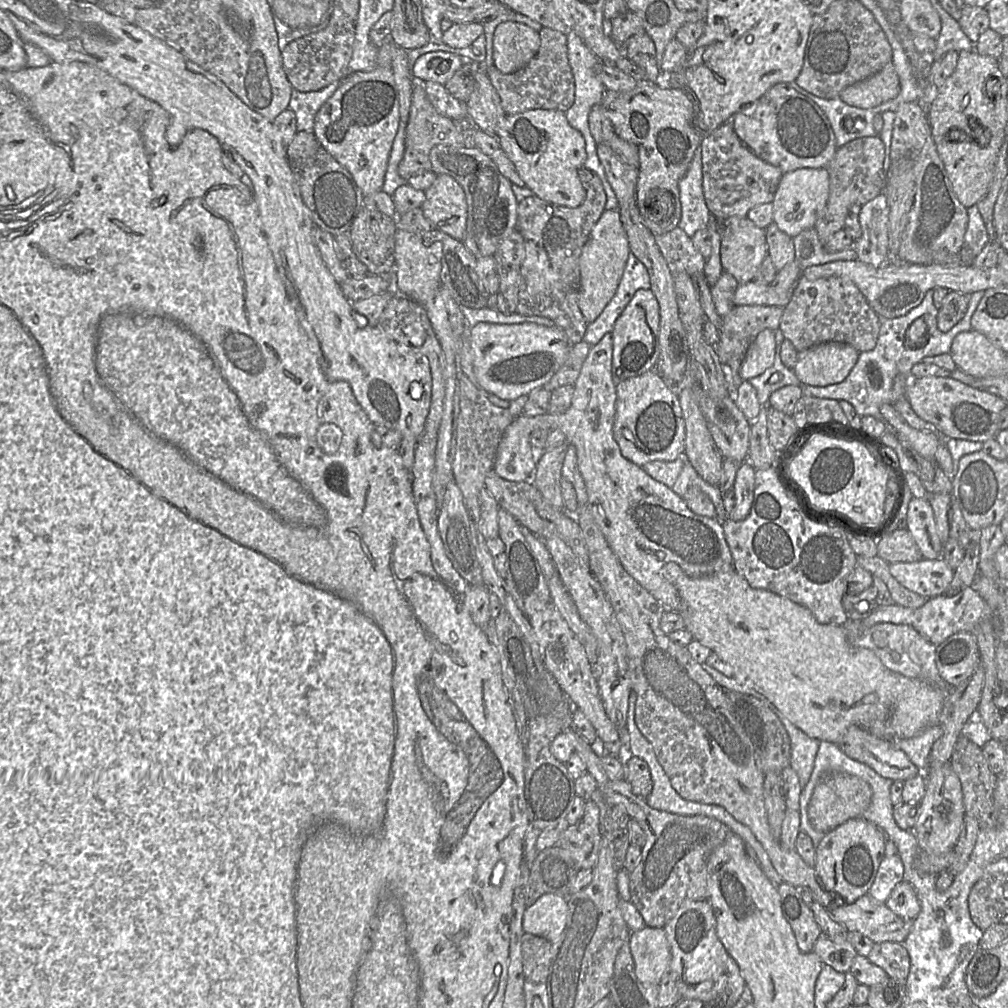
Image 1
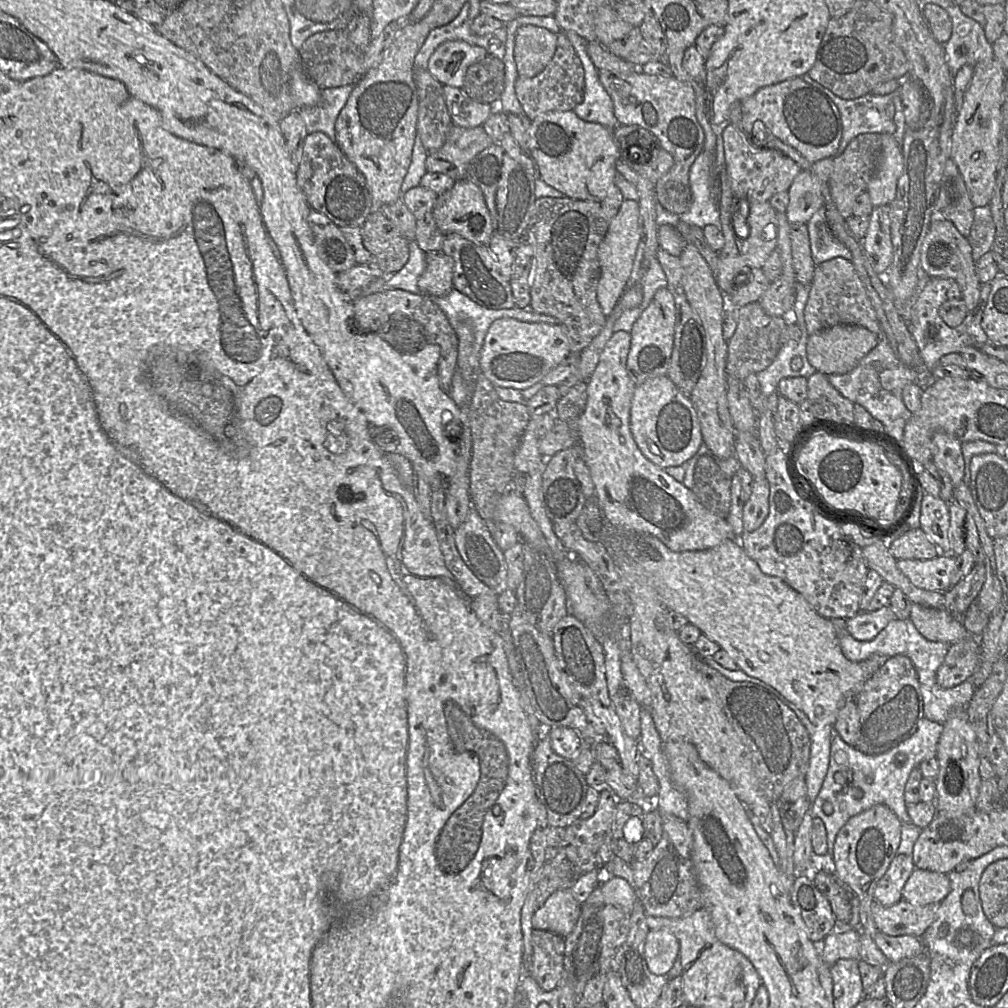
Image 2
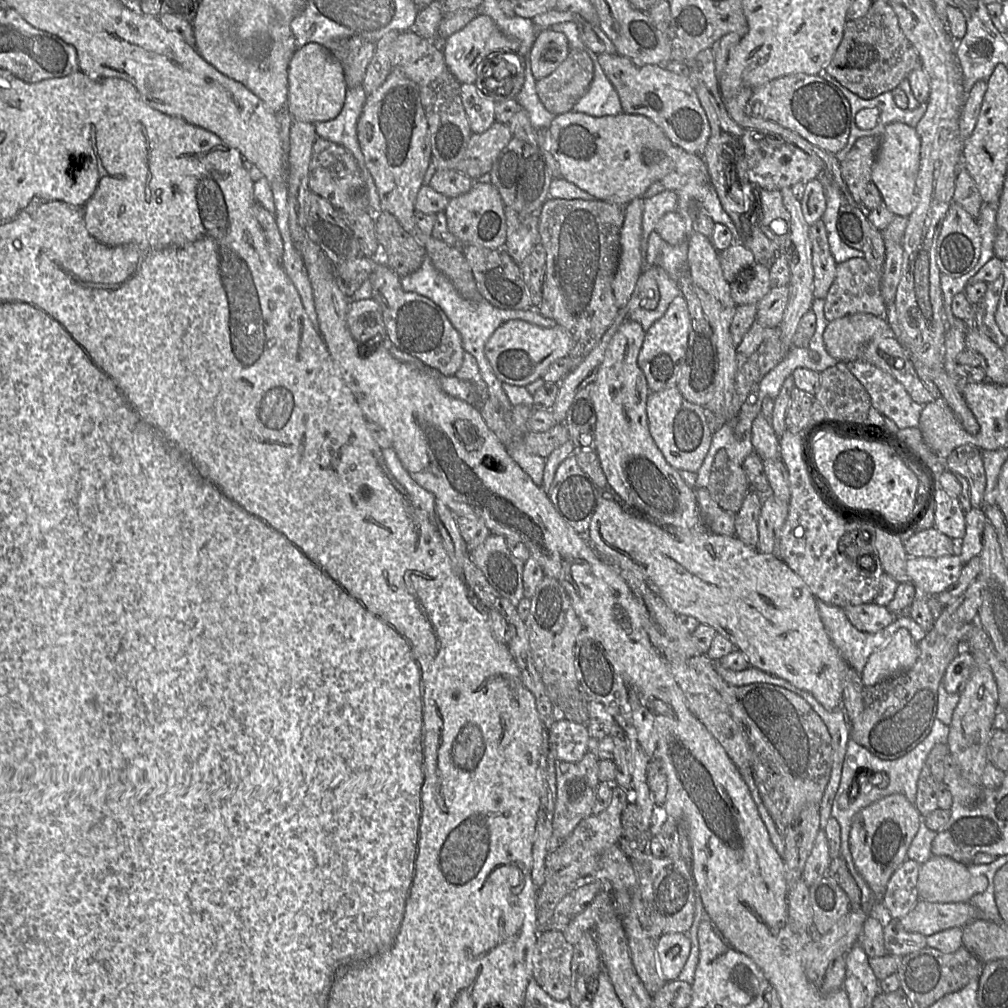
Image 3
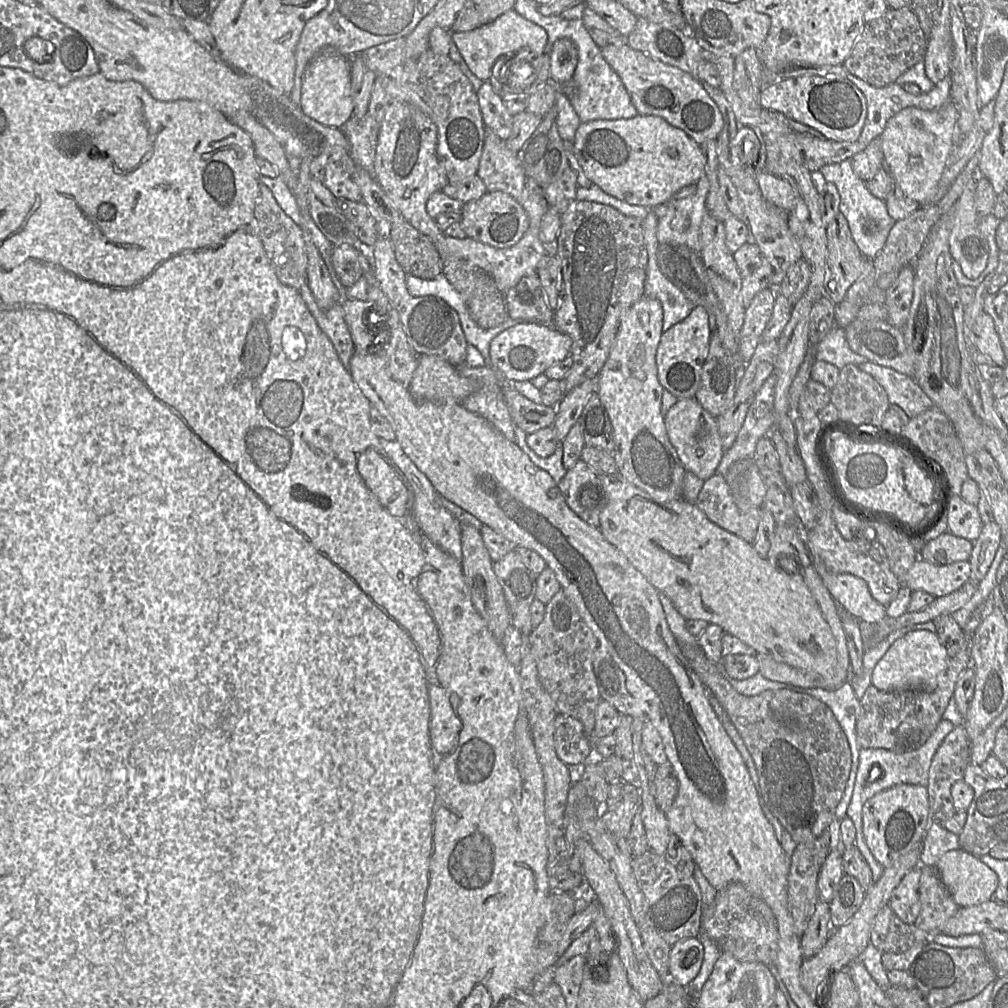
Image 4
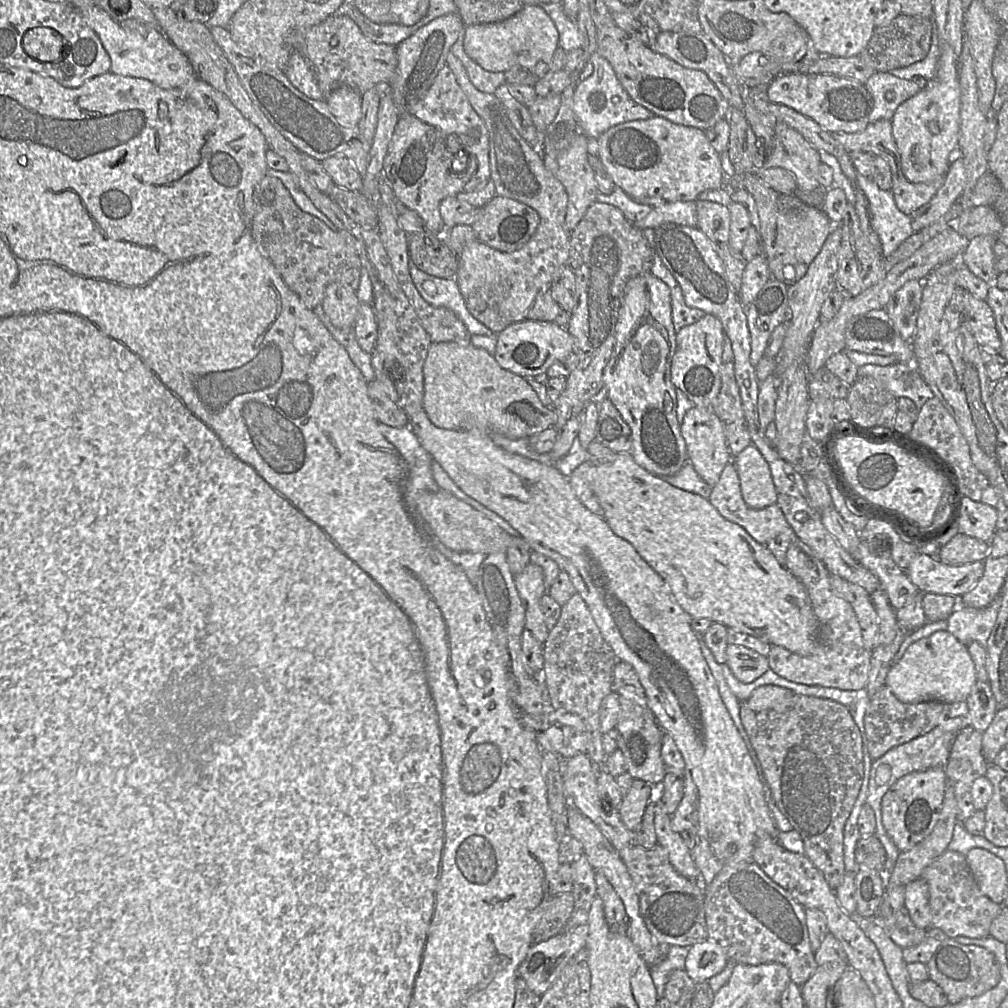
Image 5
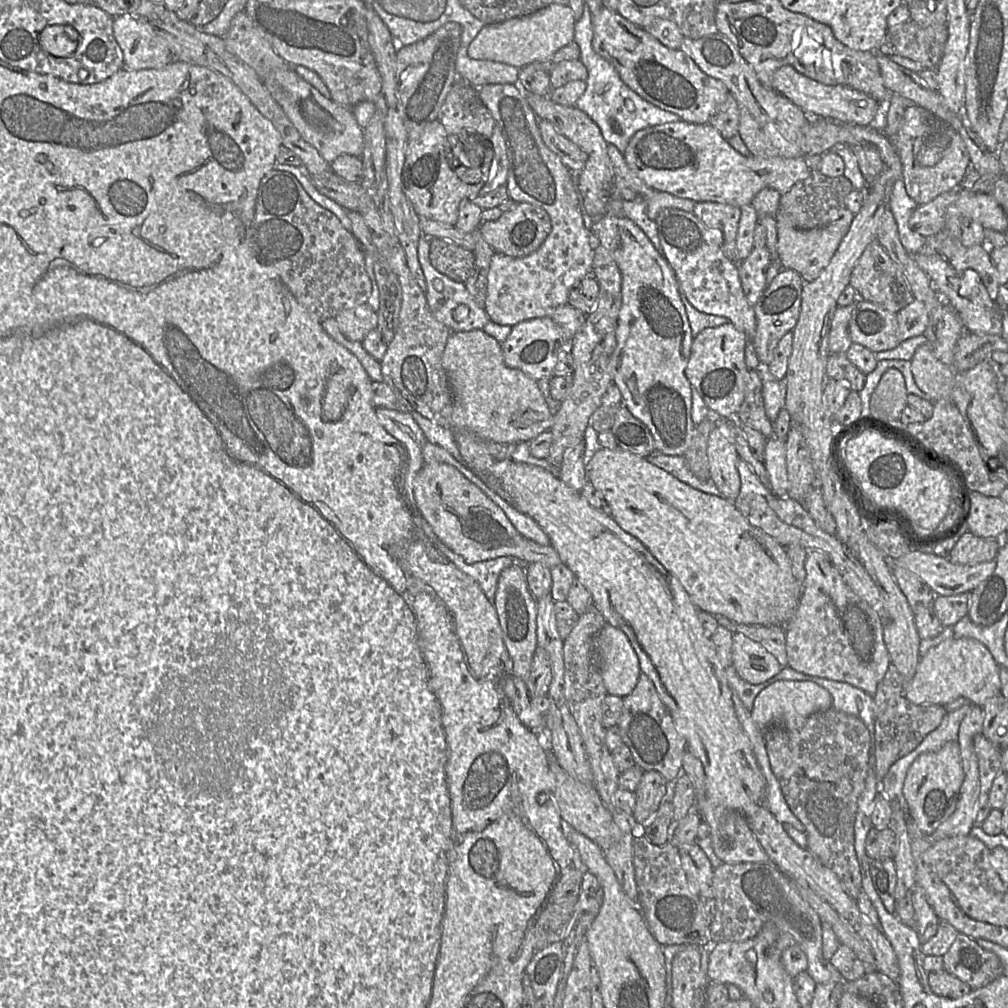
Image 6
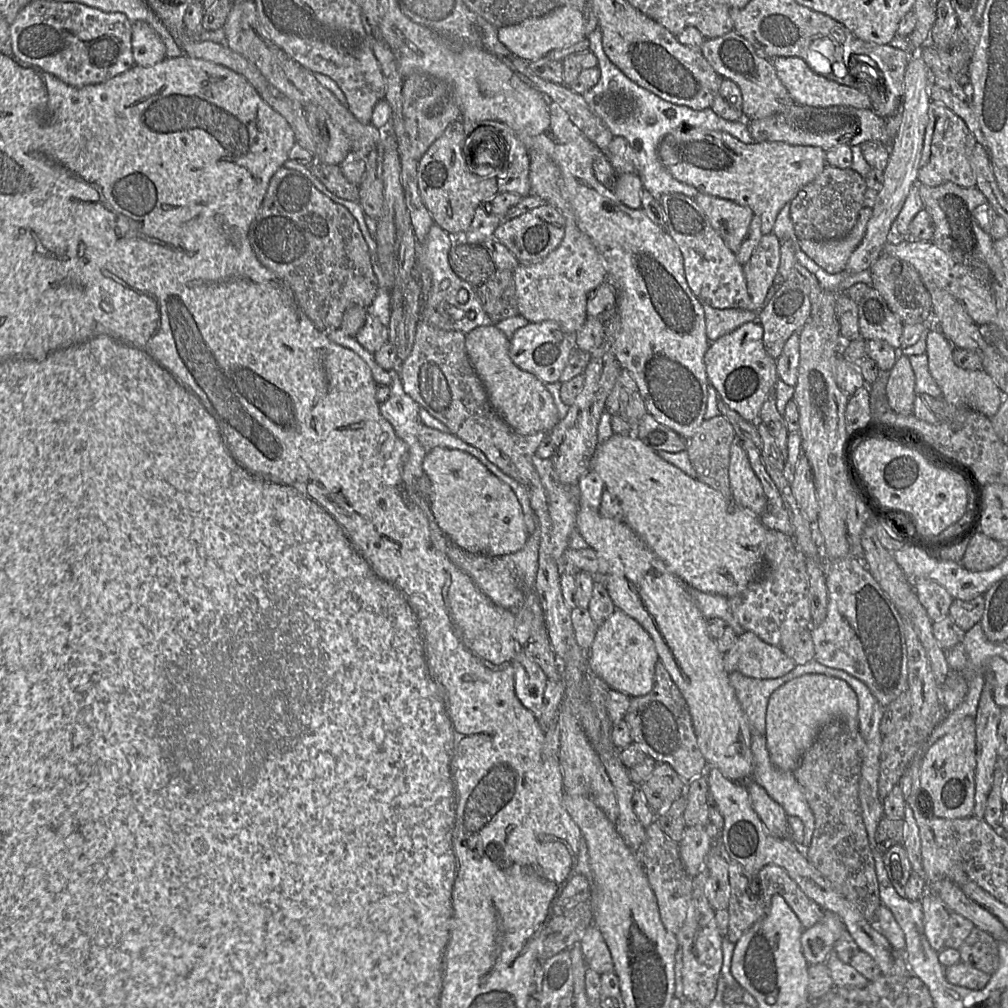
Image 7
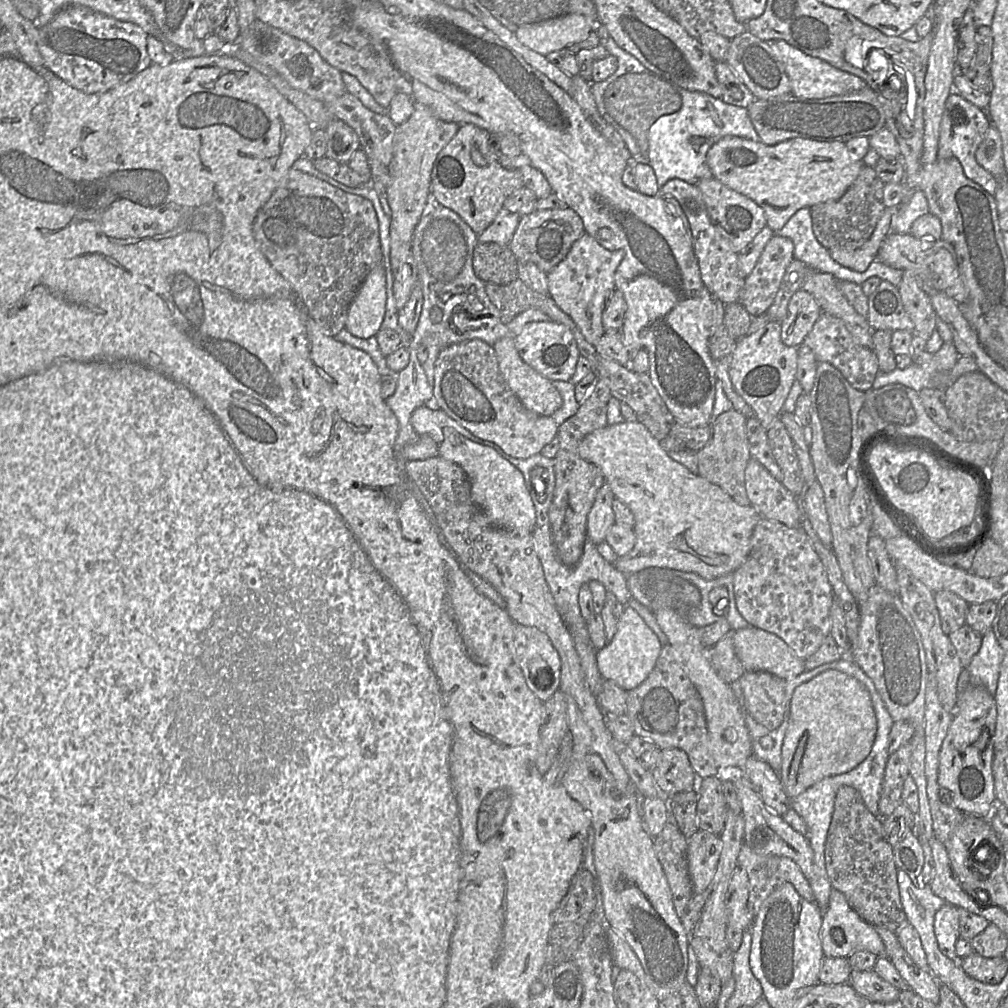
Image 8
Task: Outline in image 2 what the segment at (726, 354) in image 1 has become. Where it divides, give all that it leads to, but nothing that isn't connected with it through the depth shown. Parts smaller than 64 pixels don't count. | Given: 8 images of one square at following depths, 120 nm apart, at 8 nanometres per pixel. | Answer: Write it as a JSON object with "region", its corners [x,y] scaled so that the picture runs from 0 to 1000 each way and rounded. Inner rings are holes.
{"region":[[[753,300],[731,306],[731,324],[727,333],[721,338],[721,373],[736,379],[743,372],[751,371],[764,363],[776,344],[775,332],[781,321],[782,314],[760,312]]]}

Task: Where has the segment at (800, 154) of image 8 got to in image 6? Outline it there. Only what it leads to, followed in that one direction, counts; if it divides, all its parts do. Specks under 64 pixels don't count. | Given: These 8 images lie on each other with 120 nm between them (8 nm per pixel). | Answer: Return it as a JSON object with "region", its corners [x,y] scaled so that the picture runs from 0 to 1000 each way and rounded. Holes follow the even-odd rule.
{"region":[[[678,119],[634,129],[624,139],[618,154],[624,167],[643,186],[688,200],[706,199],[730,205],[745,203],[750,192],[760,186],[780,191],[806,170],[799,156],[738,155],[703,122]]]}

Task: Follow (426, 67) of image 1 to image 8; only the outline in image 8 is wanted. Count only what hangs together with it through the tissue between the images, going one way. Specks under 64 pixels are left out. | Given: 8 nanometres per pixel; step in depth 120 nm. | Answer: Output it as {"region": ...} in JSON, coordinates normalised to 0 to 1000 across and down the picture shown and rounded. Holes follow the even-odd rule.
{"region":[[[562,14],[515,26],[509,33],[520,46],[543,55],[581,39],[588,25],[575,14]]]}

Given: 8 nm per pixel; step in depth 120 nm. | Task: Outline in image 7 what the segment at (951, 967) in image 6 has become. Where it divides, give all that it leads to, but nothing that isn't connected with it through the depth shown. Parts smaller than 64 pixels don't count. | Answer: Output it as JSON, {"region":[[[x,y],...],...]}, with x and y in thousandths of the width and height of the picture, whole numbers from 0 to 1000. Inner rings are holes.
{"region":[[[966,921],[950,940],[952,953],[985,967],[991,958],[991,935],[981,926]]]}

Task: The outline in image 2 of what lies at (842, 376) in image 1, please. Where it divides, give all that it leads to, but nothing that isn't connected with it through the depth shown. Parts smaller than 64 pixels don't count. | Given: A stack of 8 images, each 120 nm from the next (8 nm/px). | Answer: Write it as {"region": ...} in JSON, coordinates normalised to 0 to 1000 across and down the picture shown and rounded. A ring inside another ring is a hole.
{"region":[[[830,321],[802,334],[800,354],[803,361],[820,373],[840,371],[845,368],[873,338],[873,333],[849,321]]]}

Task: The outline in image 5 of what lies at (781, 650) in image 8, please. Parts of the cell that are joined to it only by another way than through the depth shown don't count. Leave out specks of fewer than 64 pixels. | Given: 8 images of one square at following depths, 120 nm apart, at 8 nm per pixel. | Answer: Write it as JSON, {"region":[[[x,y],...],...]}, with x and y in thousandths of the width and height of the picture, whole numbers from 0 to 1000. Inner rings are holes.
{"region":[[[722,639],[720,659],[736,678],[745,678],[763,665],[760,651],[735,640]]]}

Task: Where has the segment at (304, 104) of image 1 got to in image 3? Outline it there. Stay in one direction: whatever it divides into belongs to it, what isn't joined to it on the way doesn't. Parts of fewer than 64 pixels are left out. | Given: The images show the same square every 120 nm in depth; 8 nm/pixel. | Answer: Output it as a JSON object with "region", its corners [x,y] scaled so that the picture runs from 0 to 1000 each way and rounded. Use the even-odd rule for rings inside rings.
{"region":[[[357,84],[344,87],[342,100],[336,114],[323,121],[312,123],[316,137],[338,144],[348,152],[352,158],[366,191],[366,207],[369,212],[377,209],[377,198],[371,179],[364,169],[361,155],[354,136],[354,121],[359,112],[364,94]]]}

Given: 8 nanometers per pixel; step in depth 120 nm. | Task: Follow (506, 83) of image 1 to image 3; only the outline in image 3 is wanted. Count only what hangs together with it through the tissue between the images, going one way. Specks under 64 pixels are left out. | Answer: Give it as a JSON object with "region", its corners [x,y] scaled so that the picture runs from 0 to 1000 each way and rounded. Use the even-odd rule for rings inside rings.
{"region":[[[566,48],[563,58],[541,77],[532,80],[535,99],[550,115],[567,111],[586,84],[589,64],[577,50]]]}

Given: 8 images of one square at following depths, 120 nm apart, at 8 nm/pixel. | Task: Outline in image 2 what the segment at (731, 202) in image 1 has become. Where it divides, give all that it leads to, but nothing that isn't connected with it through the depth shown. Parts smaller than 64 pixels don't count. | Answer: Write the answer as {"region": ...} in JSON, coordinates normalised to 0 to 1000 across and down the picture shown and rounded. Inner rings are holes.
{"region":[[[718,123],[714,136],[717,142],[719,169],[723,177],[723,188],[731,196],[738,196],[743,201],[756,201],[763,199],[768,193],[781,189],[788,177],[796,169],[794,165],[776,151],[745,143],[729,125]]]}

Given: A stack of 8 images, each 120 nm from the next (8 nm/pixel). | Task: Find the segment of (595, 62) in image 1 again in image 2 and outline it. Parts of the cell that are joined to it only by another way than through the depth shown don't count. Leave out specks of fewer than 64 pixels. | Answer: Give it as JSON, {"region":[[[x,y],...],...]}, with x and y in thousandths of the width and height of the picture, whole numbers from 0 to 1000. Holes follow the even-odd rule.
{"region":[[[562,31],[561,36],[568,46],[579,68],[579,94],[568,110],[578,120],[593,122],[609,128],[613,123],[608,101],[594,79],[593,69],[583,55],[581,42],[570,32]]]}

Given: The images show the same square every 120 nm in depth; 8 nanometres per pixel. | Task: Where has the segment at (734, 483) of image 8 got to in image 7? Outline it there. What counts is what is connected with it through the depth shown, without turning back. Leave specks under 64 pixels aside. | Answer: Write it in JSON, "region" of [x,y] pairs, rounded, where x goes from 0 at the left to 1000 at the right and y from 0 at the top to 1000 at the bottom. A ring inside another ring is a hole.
{"region":[[[716,412],[697,418],[689,432],[684,437],[681,447],[690,466],[691,475],[705,484],[713,487],[720,494],[726,494],[723,478],[724,445],[730,438],[727,423]]]}

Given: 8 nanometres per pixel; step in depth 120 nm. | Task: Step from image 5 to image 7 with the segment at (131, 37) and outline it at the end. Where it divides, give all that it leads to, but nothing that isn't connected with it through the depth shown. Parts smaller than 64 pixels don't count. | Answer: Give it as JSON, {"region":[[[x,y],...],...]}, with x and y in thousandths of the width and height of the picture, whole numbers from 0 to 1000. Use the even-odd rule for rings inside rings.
{"region":[[[143,21],[131,23],[131,52],[134,63],[140,66],[155,64],[165,58],[159,36]]]}

